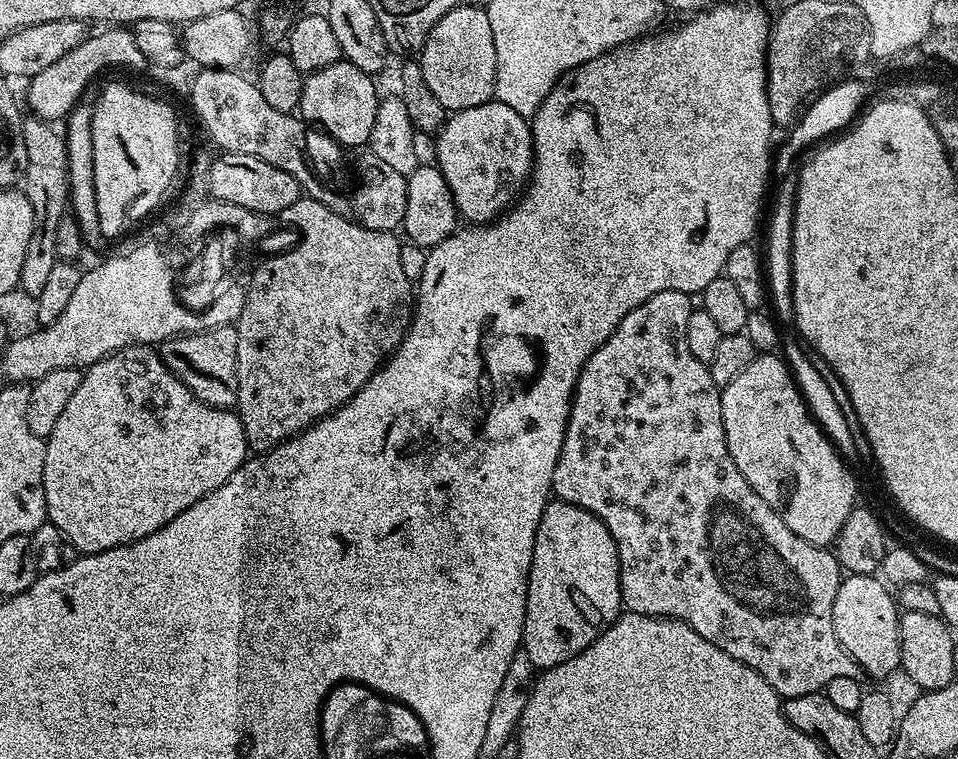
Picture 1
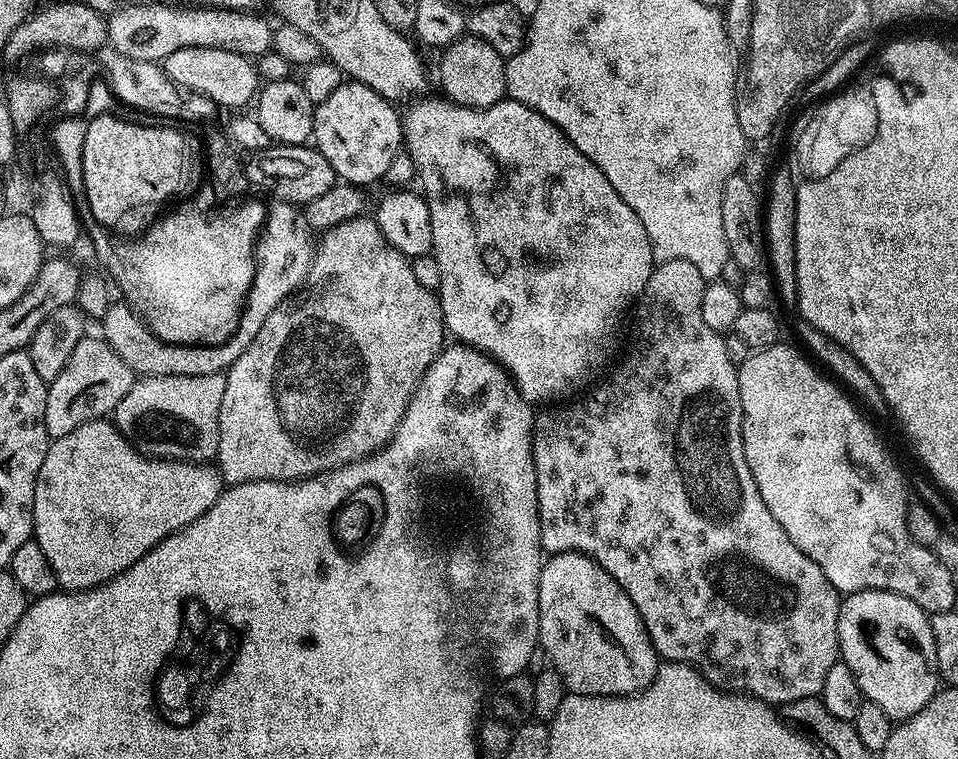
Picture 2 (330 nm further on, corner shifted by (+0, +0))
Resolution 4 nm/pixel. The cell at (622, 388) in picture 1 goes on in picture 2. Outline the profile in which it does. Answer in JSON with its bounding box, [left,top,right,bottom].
[532,260,842,706]

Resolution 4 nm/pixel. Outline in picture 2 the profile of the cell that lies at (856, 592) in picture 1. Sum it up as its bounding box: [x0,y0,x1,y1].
[838,590,941,722]

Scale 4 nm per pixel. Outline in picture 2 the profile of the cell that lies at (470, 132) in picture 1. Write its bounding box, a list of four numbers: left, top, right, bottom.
[403,98,654,406]

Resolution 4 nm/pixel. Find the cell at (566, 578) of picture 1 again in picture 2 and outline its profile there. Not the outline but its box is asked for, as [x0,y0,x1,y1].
[538,552,662,696]

